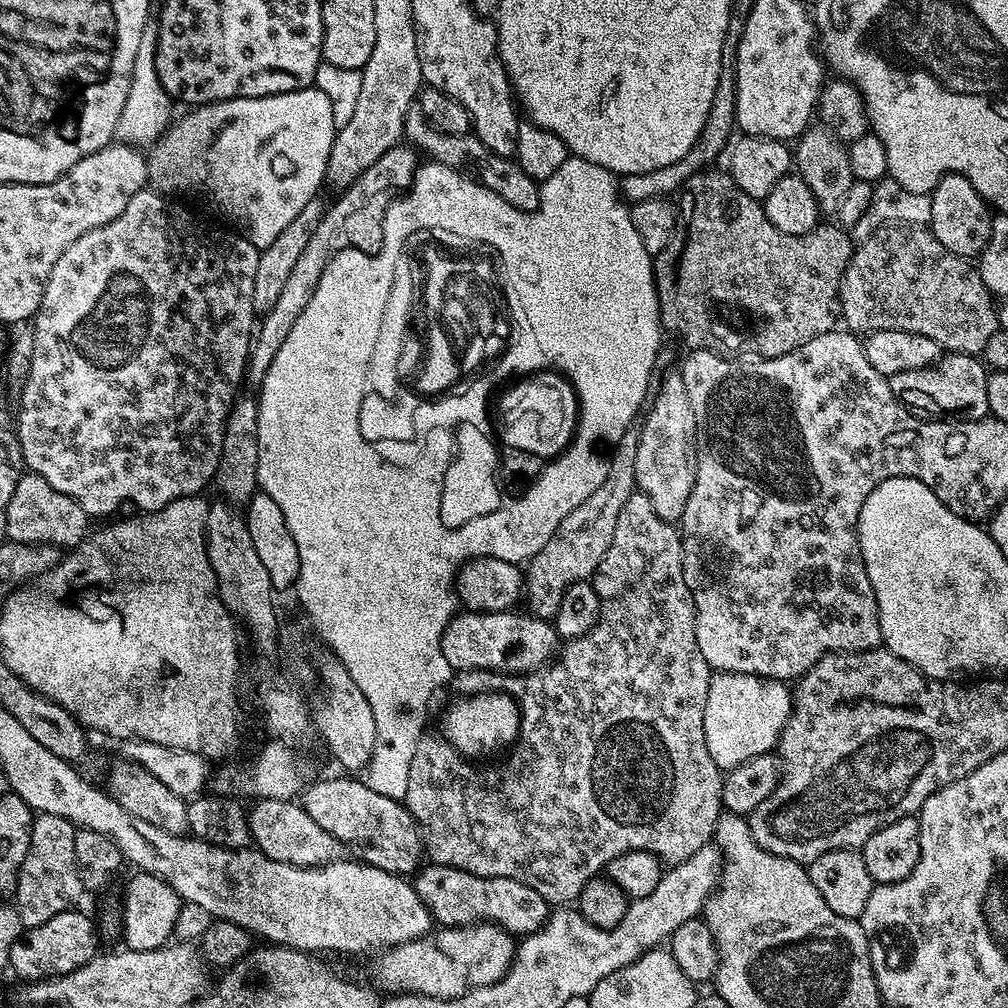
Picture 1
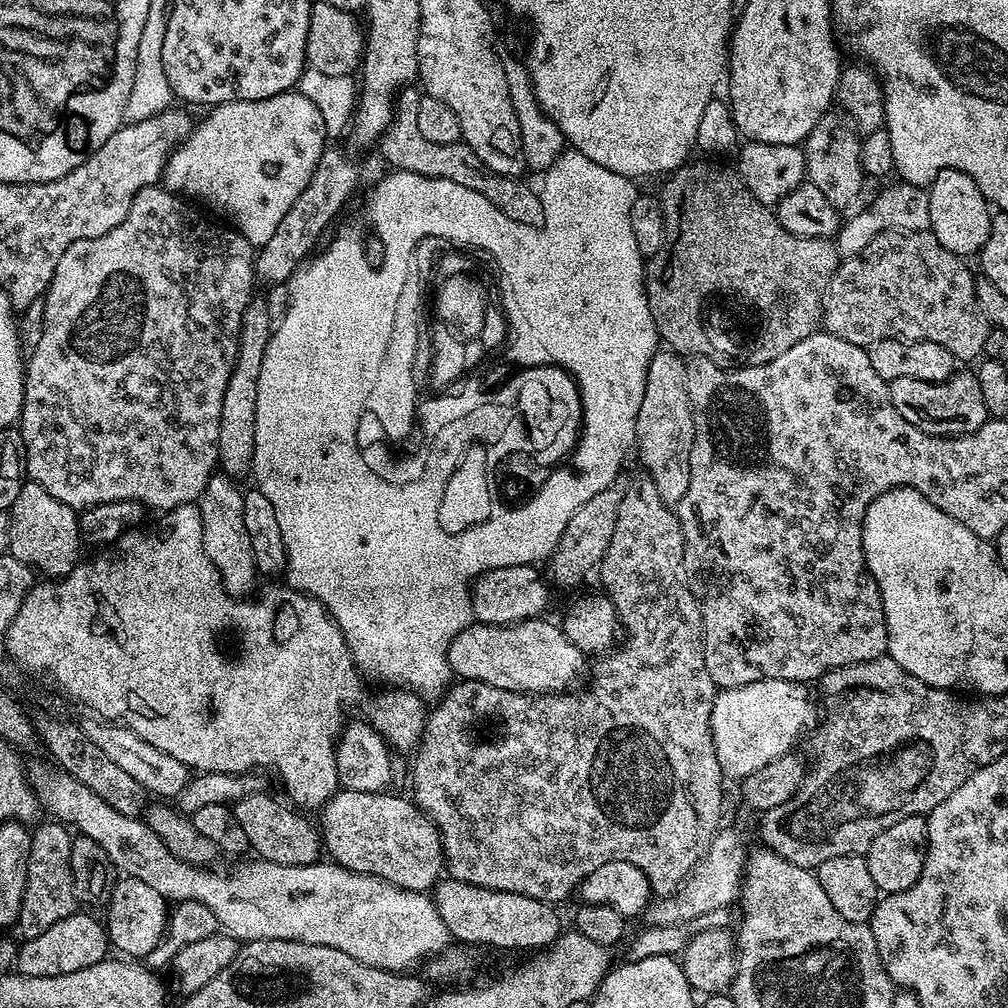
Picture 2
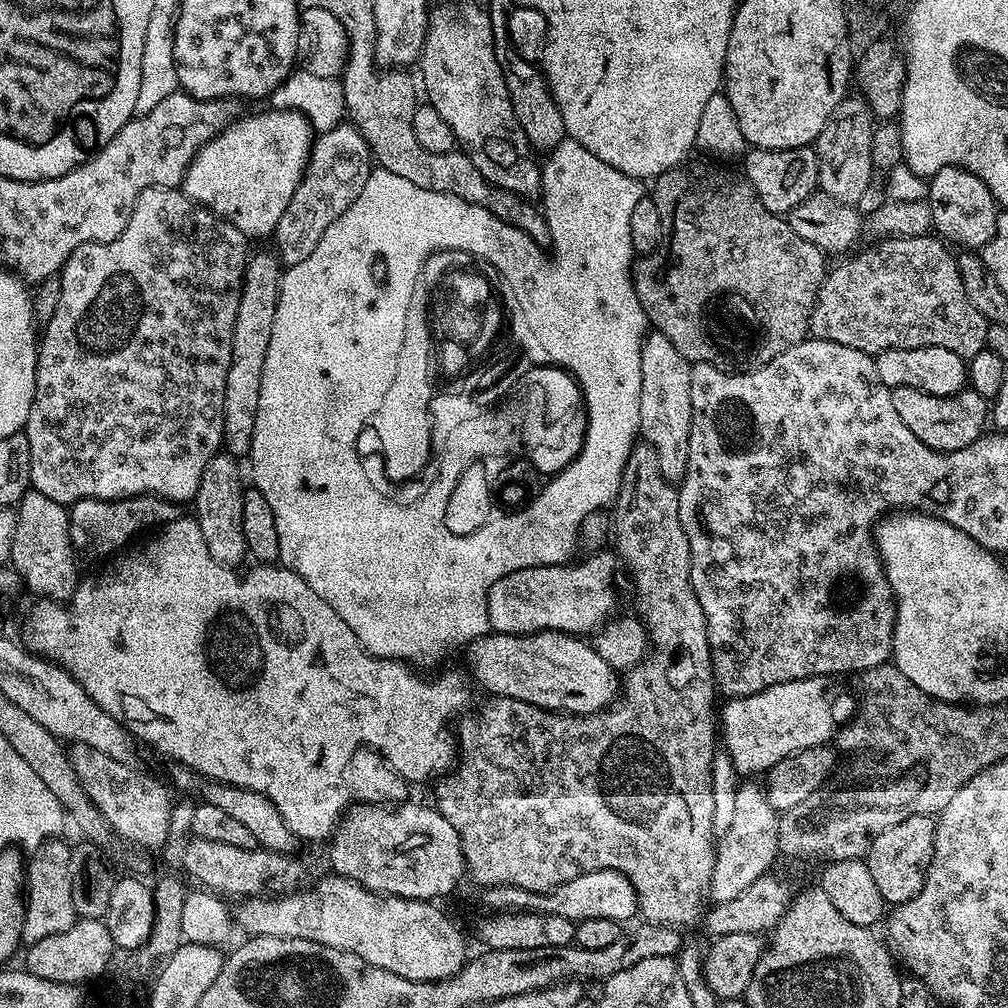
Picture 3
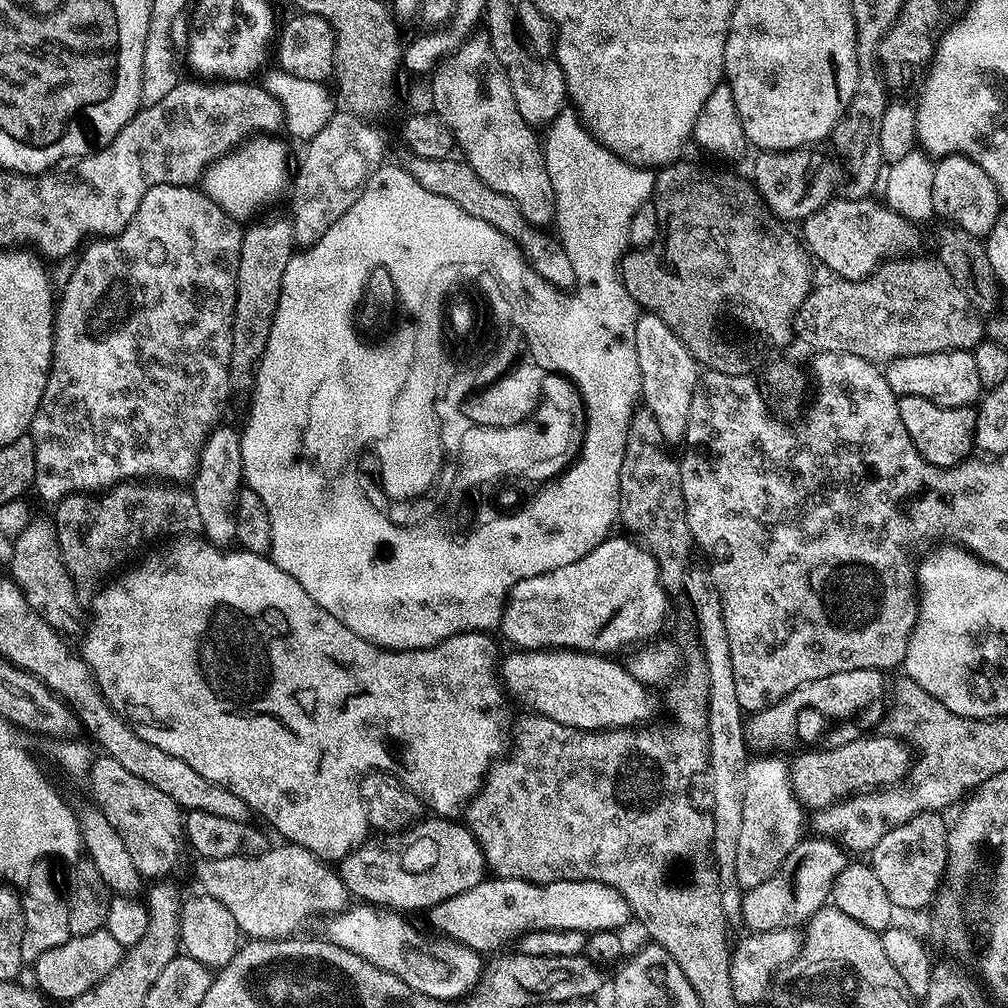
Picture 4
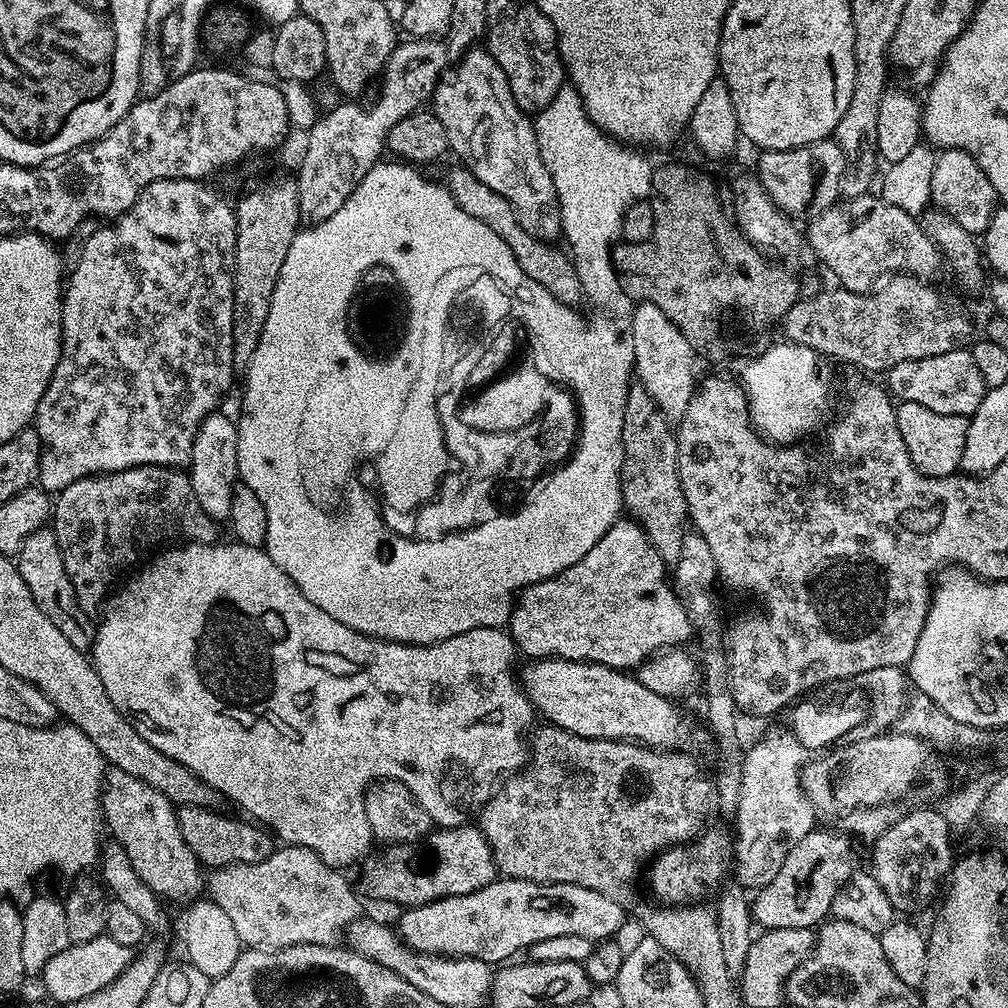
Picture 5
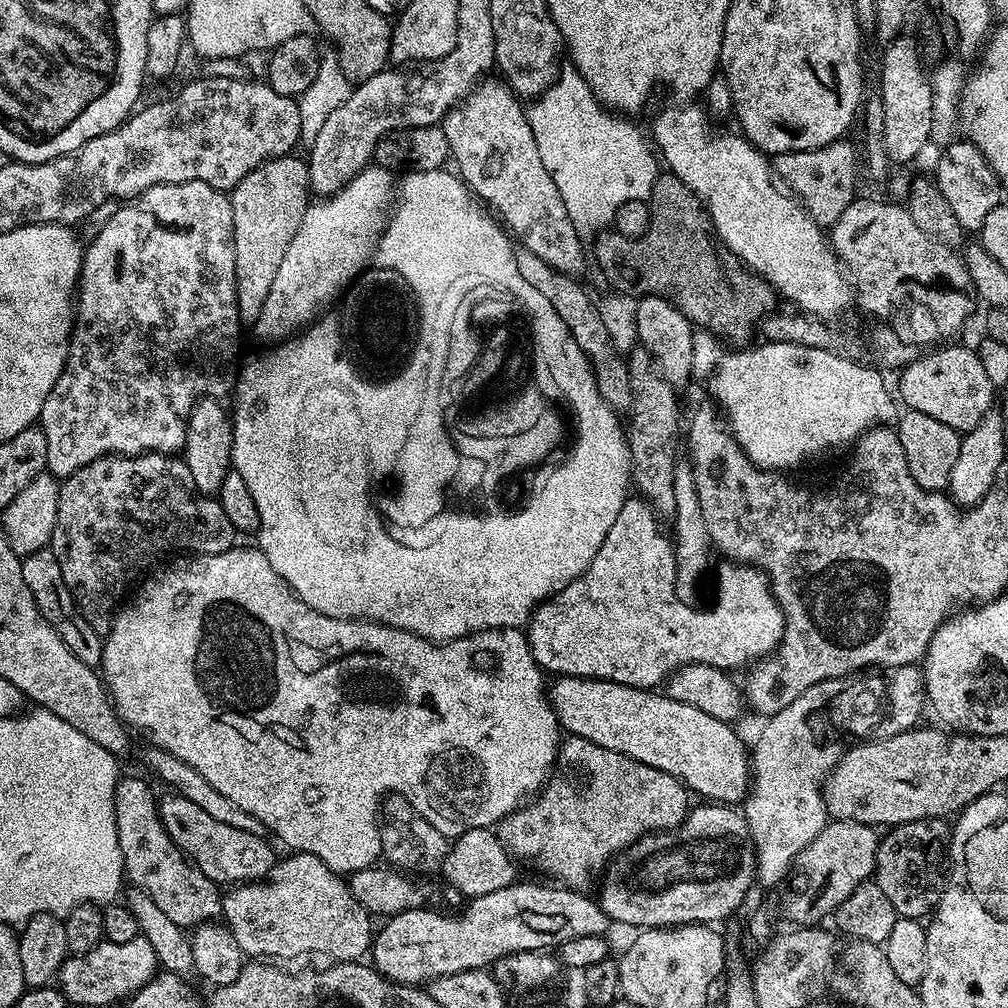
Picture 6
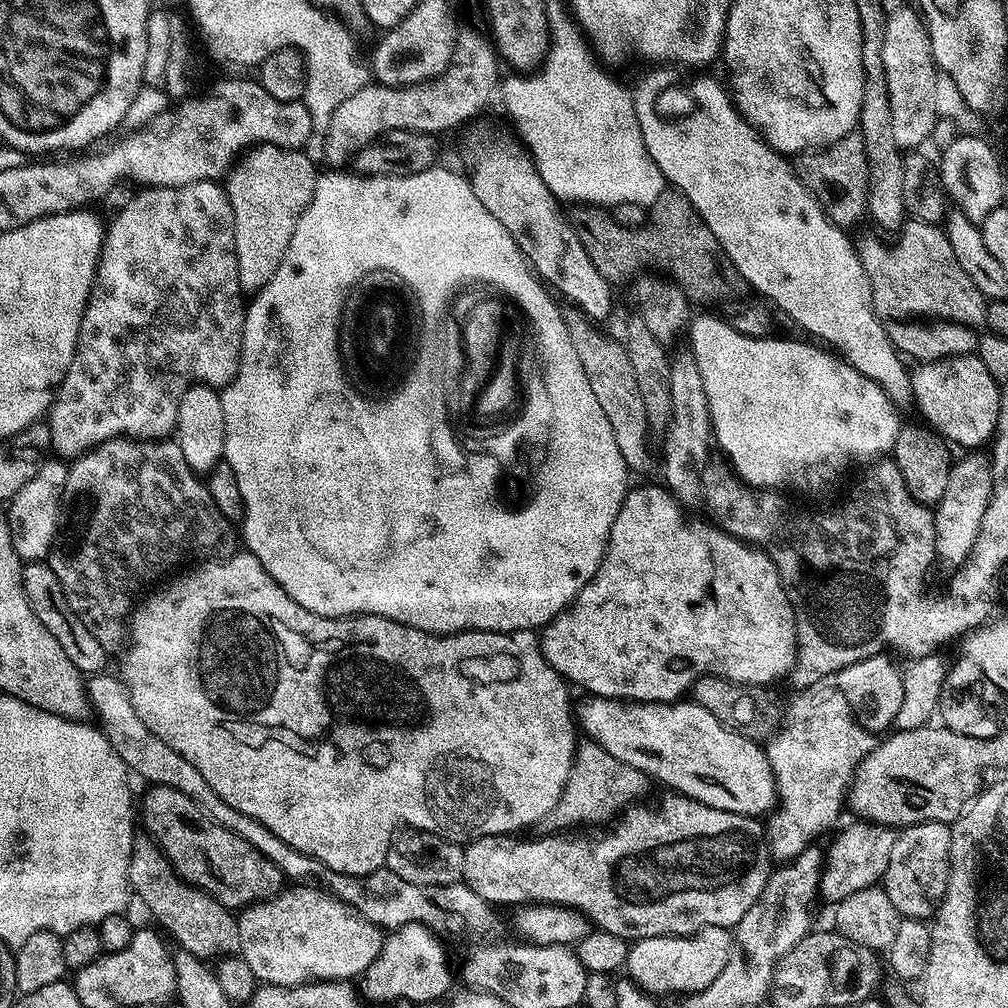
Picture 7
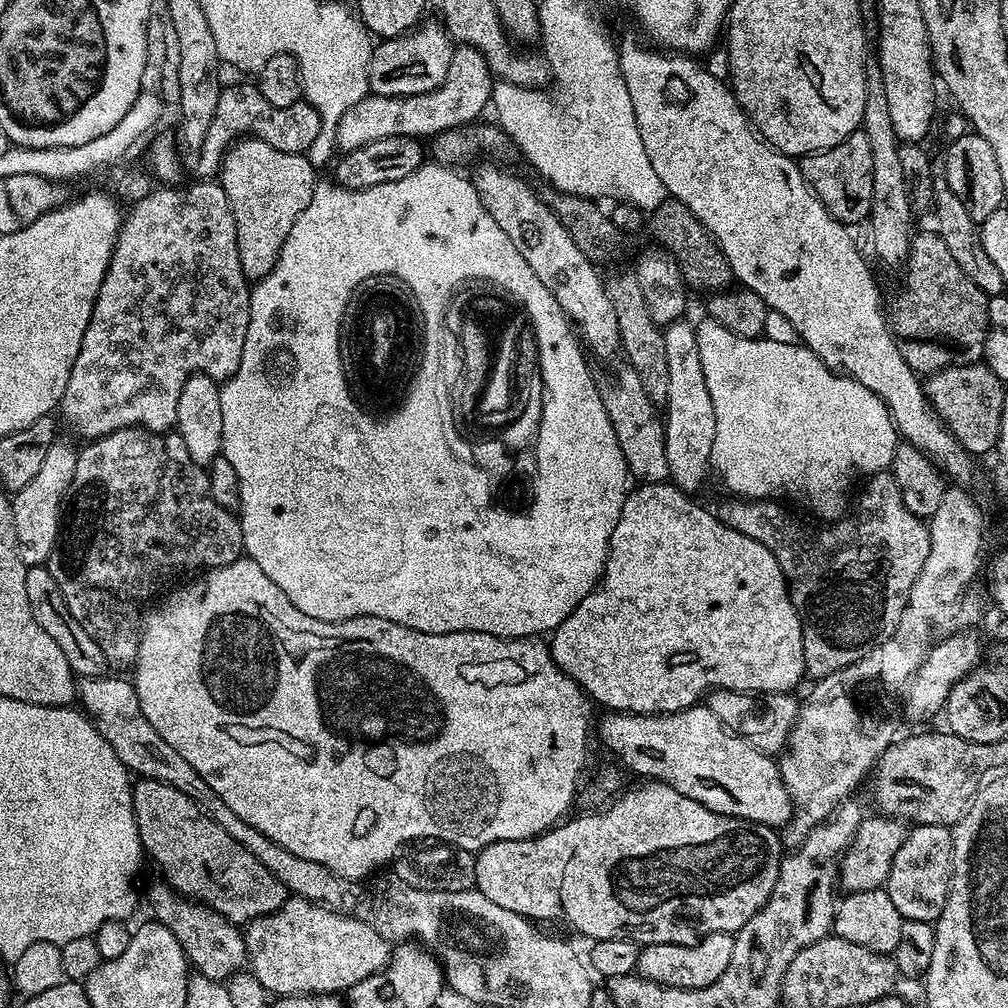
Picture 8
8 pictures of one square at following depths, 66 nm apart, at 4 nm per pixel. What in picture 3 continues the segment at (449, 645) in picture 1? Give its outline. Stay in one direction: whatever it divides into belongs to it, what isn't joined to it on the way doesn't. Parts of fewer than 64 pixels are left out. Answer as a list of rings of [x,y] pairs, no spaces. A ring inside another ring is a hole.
[[[492,632],[479,636],[467,645],[468,664],[472,667],[470,674],[474,680],[476,678],[475,683],[480,683],[492,696],[509,696],[551,712],[589,716],[592,712],[603,711],[617,699],[618,672],[586,641],[587,639],[570,636],[566,632],[532,632],[528,636],[507,636],[501,632]]]

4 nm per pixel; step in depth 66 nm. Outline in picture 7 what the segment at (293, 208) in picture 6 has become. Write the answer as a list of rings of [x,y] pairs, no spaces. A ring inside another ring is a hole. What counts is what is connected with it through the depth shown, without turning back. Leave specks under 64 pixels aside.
[[[261,144],[243,153],[229,171],[226,191],[234,214],[241,292],[258,293],[274,278],[290,238],[294,238],[294,226],[298,226],[298,218],[302,218],[305,206],[312,200],[318,179],[316,168],[317,161],[306,158],[303,151]]]

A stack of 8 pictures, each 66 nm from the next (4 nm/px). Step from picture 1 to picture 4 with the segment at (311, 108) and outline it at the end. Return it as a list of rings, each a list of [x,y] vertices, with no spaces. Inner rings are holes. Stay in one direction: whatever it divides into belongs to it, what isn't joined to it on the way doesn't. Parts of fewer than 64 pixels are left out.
[[[260,134],[248,138],[231,151],[224,153],[220,159],[209,164],[203,177],[209,198],[216,203],[227,216],[238,221],[248,222],[252,215],[263,204],[268,204],[284,188],[284,179],[289,179],[288,152],[280,140],[275,140],[272,134]],[[257,139],[257,140],[256,140]],[[249,219],[249,220],[248,220]],[[248,220],[248,221],[247,221]]]

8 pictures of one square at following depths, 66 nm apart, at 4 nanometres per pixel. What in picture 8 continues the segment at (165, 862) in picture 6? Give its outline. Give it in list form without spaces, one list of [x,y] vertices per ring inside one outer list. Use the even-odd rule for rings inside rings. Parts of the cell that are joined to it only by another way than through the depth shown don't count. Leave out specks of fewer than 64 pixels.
[[[157,882],[149,890],[148,904],[156,915],[153,916],[155,923],[166,926],[166,930],[170,930],[174,938],[178,938],[178,946],[182,946],[182,950],[188,955],[189,965],[199,975],[224,982],[248,964],[243,931],[237,925],[231,924],[222,914],[215,912],[213,908],[185,898],[163,882]]]

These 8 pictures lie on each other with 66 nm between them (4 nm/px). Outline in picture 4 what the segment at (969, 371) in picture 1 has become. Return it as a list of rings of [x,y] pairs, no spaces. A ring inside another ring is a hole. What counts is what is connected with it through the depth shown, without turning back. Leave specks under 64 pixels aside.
[[[925,396],[899,397],[900,417],[902,426],[906,426],[906,434],[916,444],[916,449],[928,462],[939,468],[952,468],[973,451],[975,434],[975,407],[967,404],[948,408],[934,400],[927,400]]]

